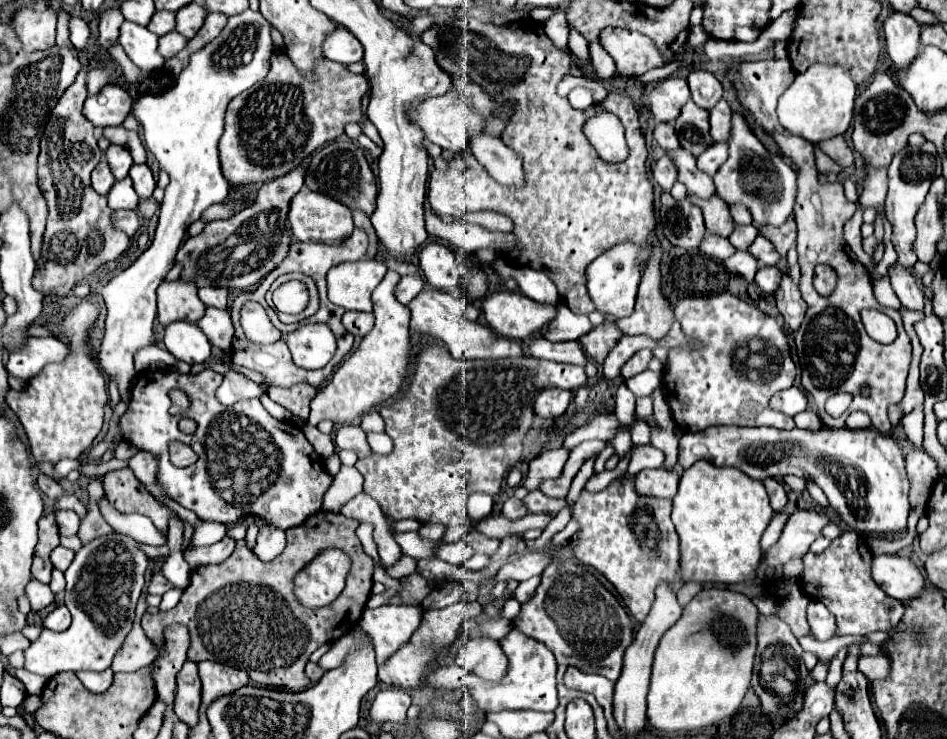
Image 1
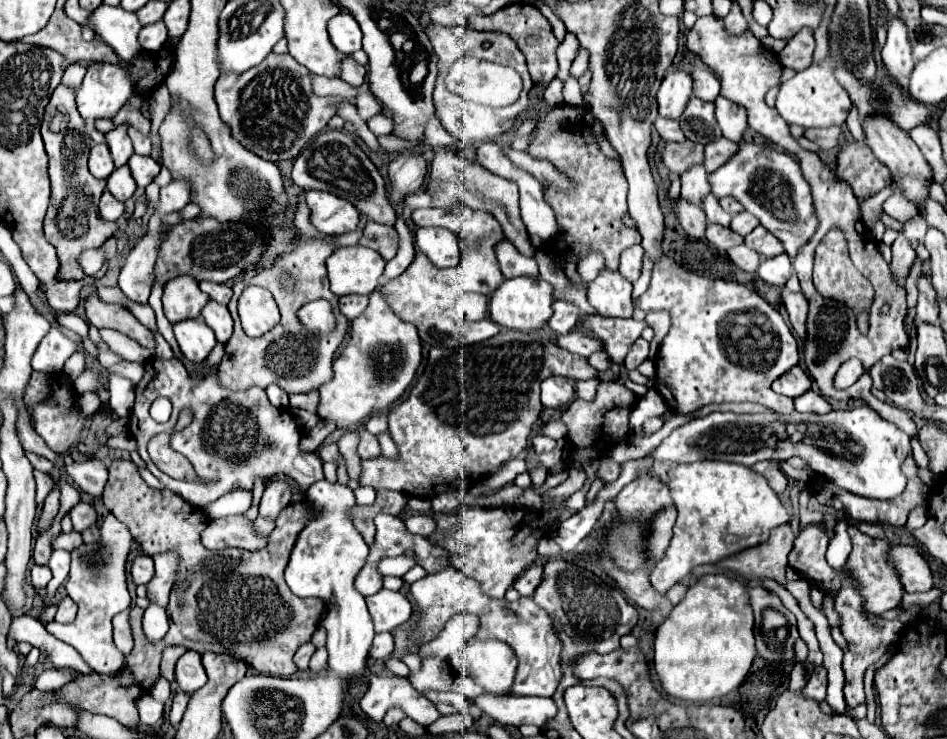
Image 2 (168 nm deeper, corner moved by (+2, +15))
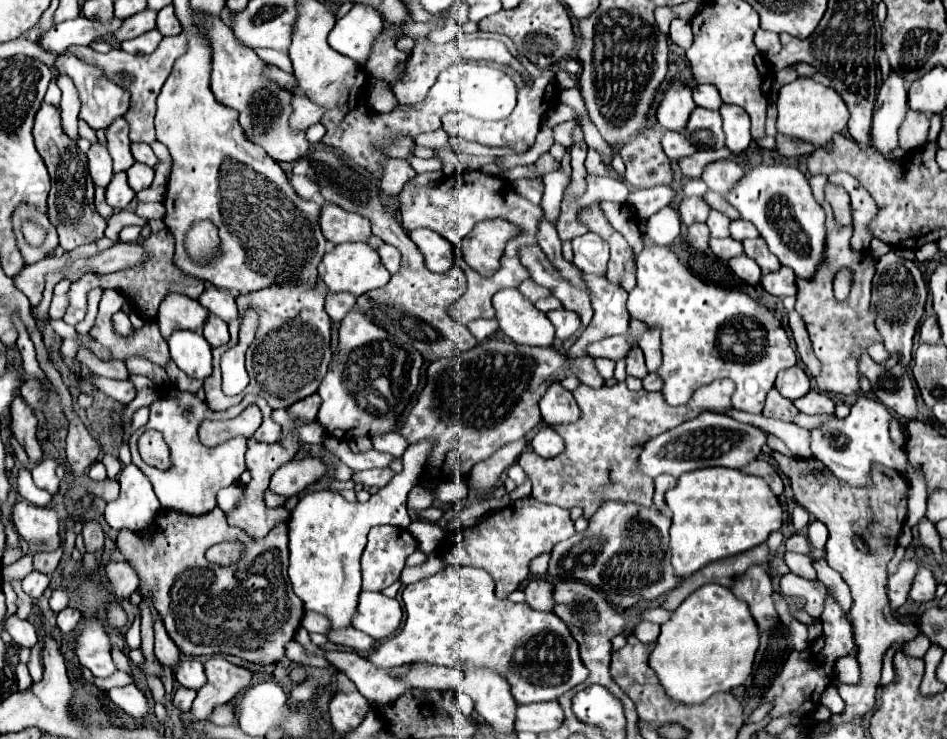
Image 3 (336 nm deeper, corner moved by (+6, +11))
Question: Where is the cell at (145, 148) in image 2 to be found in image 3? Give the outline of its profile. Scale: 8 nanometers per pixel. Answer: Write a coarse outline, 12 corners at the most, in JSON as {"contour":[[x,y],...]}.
{"contour":[[132,144],[132,156],[150,168],[158,158],[148,144]]}

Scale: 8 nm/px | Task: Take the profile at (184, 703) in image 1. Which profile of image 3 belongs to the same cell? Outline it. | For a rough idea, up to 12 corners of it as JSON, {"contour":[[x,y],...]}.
{"contour":[[182,660],[176,680],[192,690],[206,684],[198,660]]}

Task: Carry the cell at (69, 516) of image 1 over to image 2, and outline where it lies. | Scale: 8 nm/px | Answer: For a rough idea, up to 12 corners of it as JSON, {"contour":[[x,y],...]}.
{"contour":[[78,502],[68,516],[82,532],[96,522],[92,504]]}

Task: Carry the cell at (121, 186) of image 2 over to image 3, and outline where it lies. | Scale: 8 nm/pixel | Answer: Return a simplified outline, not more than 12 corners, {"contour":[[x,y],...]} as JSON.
{"contour":[[124,172],[114,174],[106,200],[122,210],[136,196]]}

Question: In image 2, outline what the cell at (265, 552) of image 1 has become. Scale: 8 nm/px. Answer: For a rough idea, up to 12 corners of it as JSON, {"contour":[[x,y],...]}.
{"contour":[[286,482],[266,486],[258,514],[276,522],[290,504],[292,492]]}

